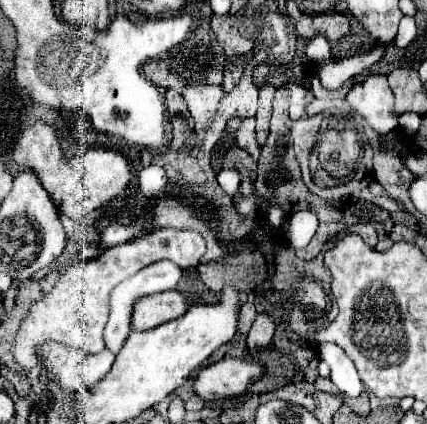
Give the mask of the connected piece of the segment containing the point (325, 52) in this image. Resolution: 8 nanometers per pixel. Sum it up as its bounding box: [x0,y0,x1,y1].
[306,36,334,64]

